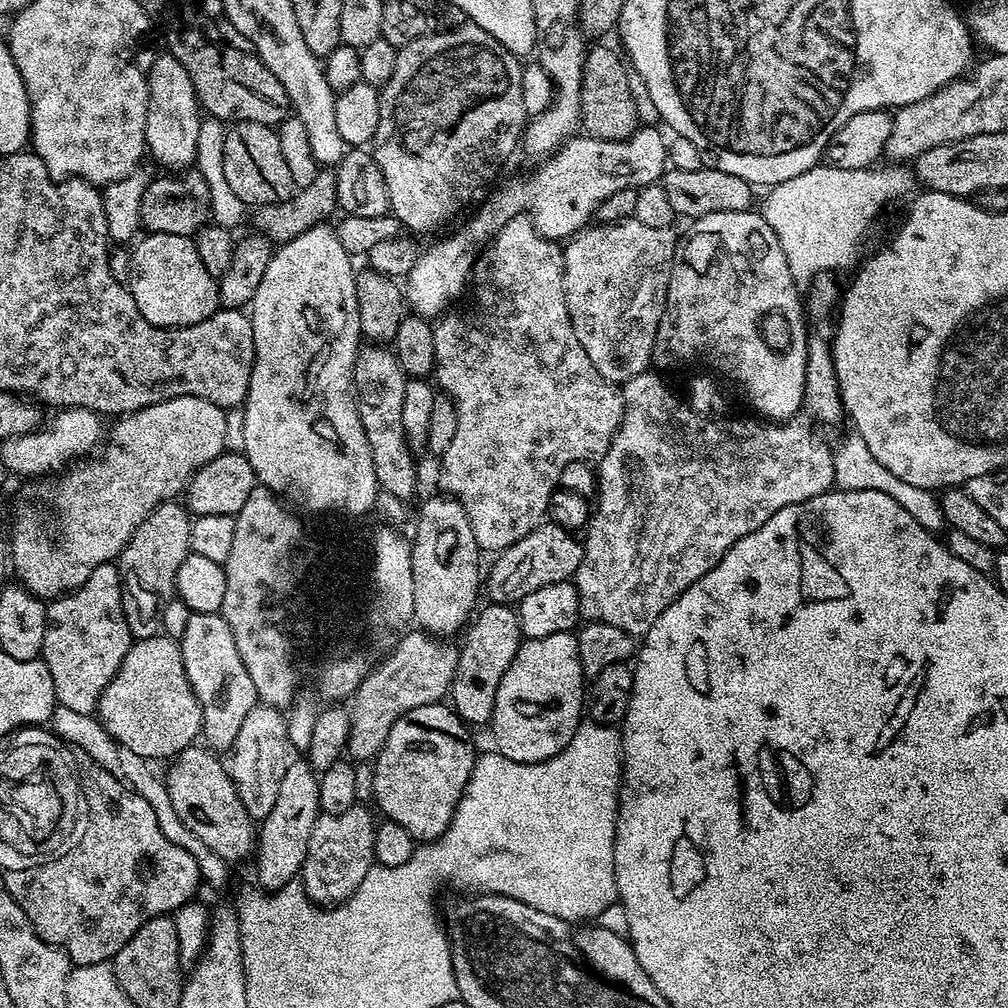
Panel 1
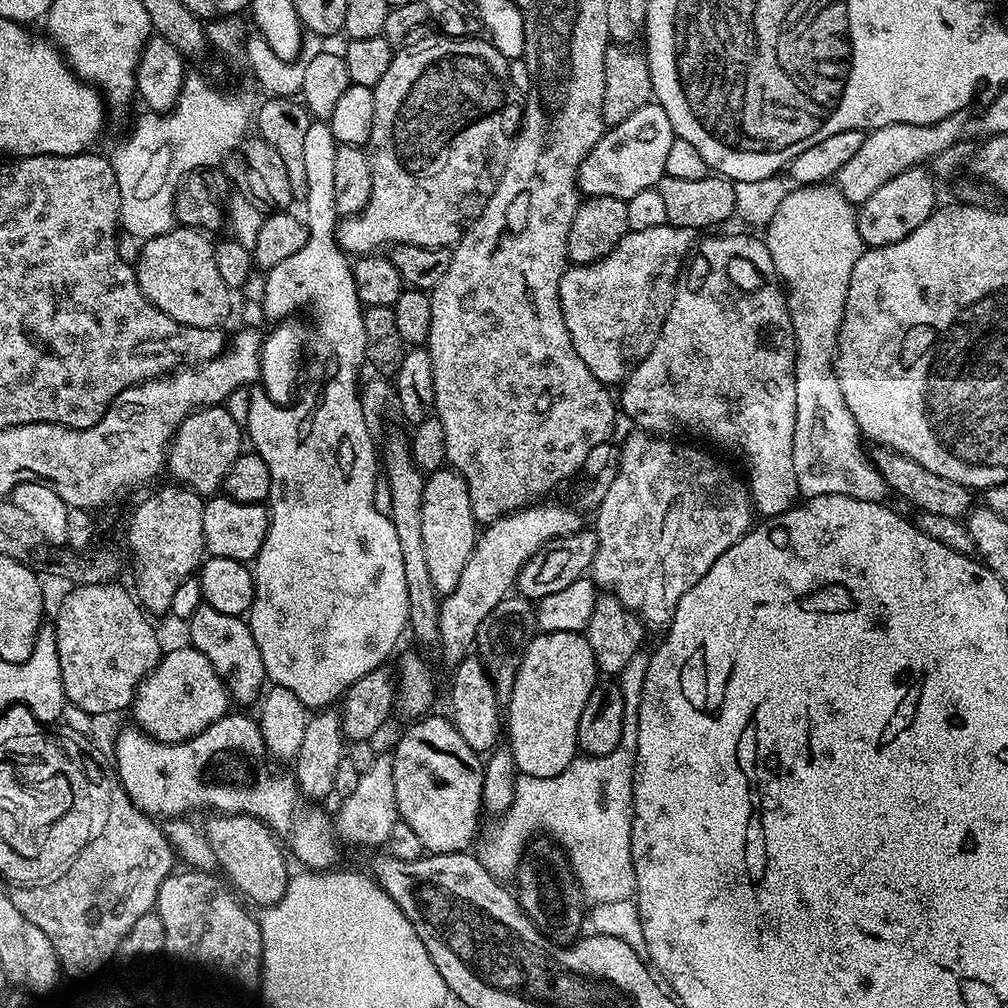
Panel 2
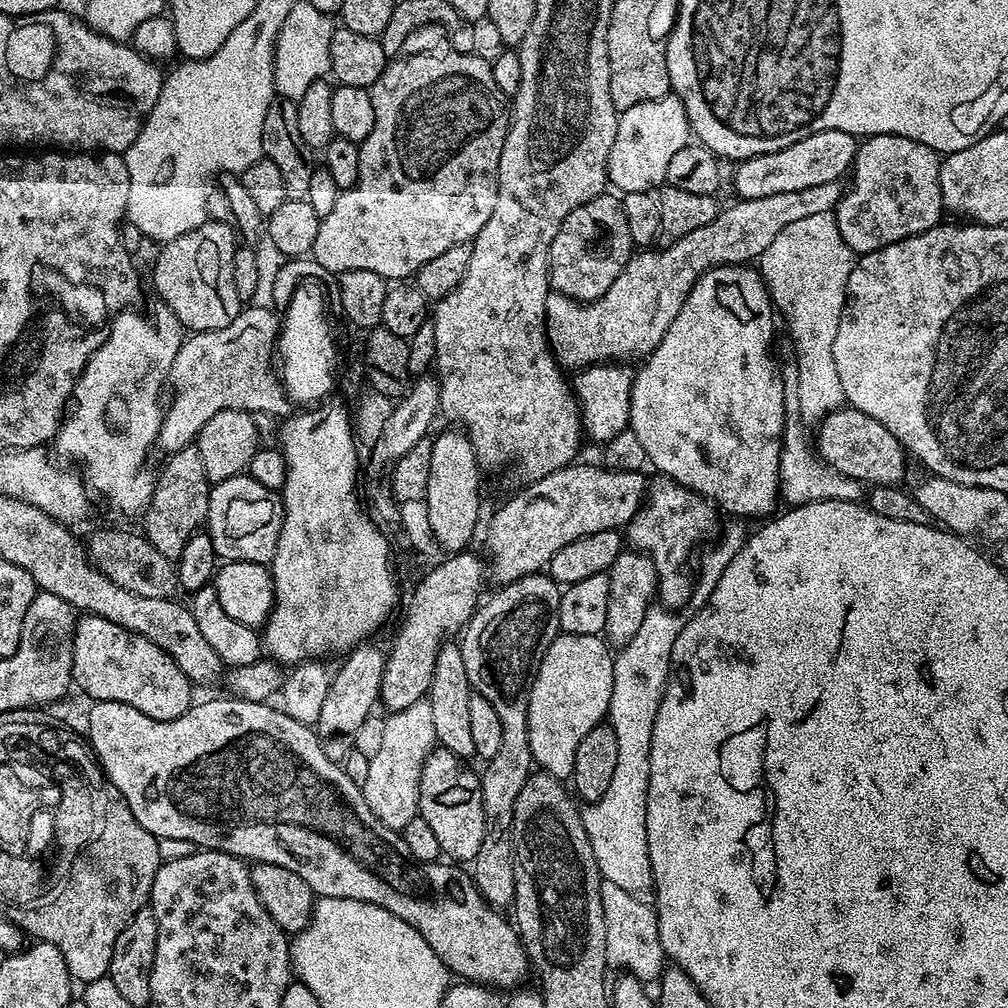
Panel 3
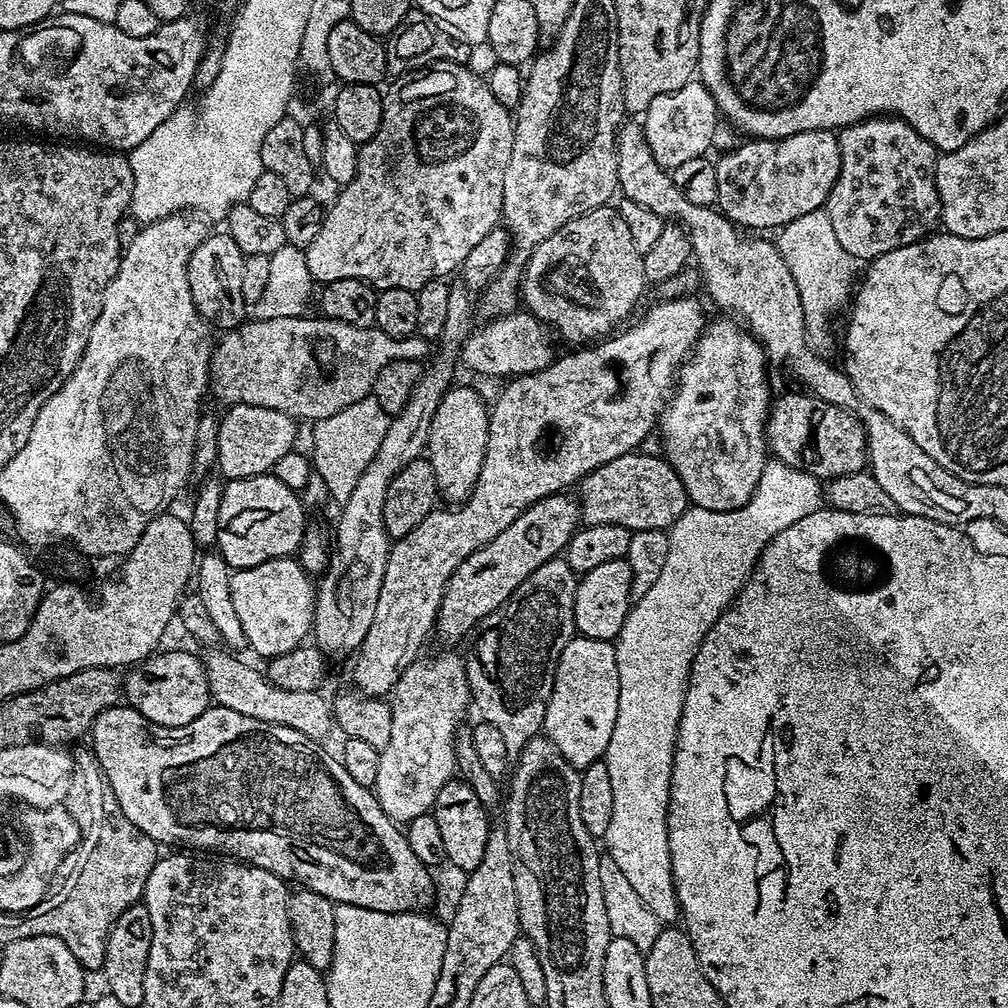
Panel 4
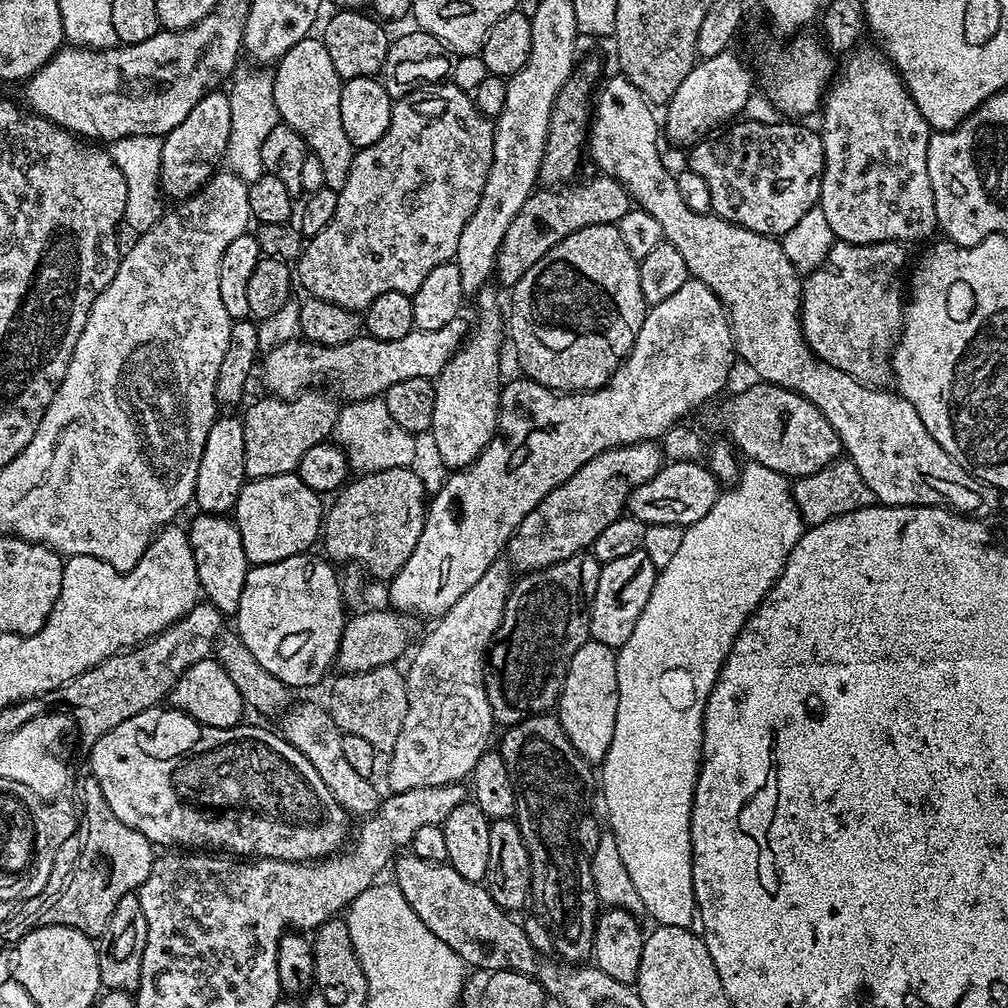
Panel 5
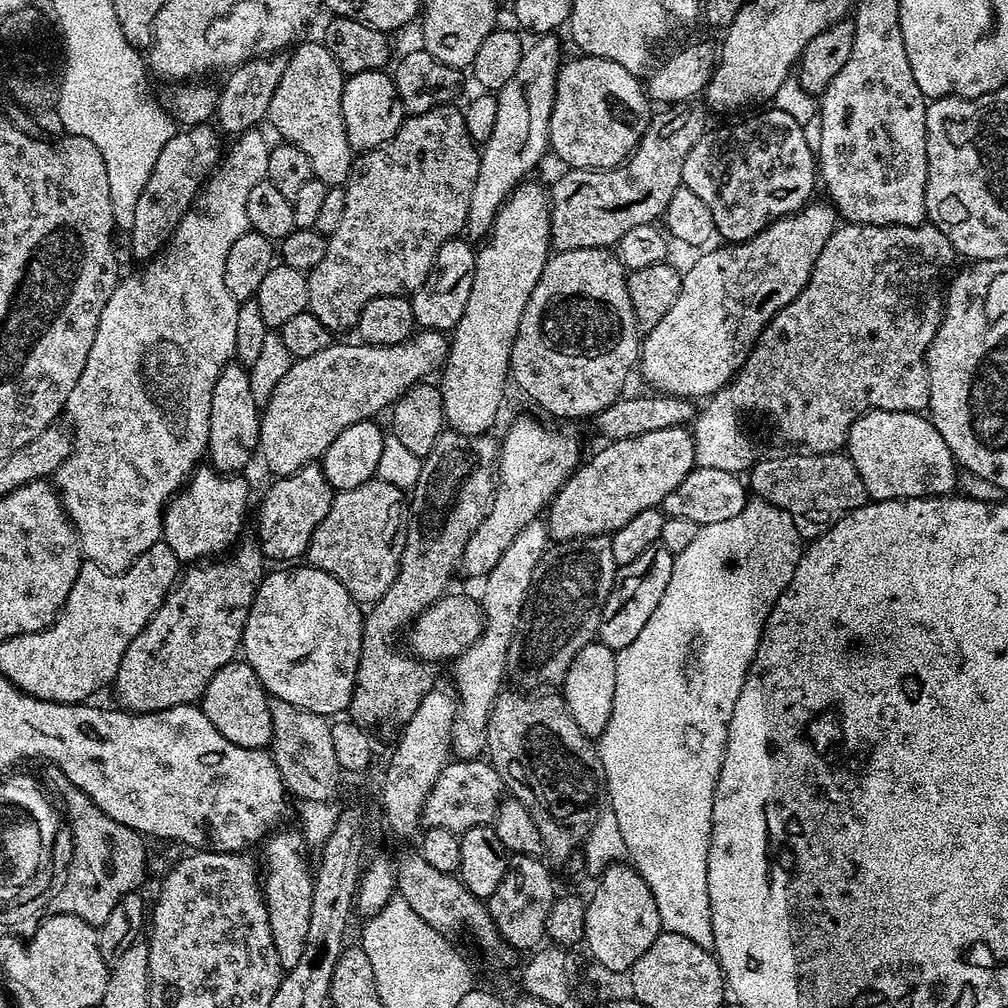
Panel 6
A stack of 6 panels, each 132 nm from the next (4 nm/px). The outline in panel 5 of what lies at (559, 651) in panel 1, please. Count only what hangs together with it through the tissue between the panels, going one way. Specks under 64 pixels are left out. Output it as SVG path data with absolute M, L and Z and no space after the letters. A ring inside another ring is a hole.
M589 638L570 658L560 691L558 719L562 730L566 730L566 738L570 738L574 750L593 766L604 761L614 738L614 722L618 718L616 653L617 649Z

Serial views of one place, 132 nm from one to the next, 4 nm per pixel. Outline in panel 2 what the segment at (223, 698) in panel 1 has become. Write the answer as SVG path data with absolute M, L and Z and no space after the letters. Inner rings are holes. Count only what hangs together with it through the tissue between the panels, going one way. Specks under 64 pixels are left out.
M201 603L200 608L194 610L192 619L187 621L186 628L189 638L192 639L189 640L191 647L197 648L199 652L206 654L206 658L210 658L214 670L223 678L228 695L235 703L237 700L240 704L248 704L261 695L266 684L262 654L258 654L258 642L254 642L254 634L250 634L247 619L221 614L209 604Z

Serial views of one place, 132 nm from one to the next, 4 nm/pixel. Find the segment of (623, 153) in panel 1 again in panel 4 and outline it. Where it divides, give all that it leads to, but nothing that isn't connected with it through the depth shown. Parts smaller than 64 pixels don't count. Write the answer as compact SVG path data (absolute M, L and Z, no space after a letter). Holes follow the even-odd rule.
M693 78L686 86L670 94L658 94L642 116L642 135L658 166L669 170L682 166L690 158L705 155L716 136L718 109L710 90Z

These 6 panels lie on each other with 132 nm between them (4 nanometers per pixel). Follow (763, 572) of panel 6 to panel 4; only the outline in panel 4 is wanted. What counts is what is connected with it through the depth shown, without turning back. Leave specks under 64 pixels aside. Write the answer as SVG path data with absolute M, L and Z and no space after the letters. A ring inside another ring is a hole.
M772 458L765 464L762 470L762 478L758 478L758 486L754 490L750 502L746 502L746 506L742 506L738 510L726 510L725 512L702 510L695 506L689 506L682 514L682 518L678 518L678 522L674 522L672 527L667 529L670 551L666 554L666 563L662 566L662 571L659 572L658 578L654 581L654 586L650 586L650 590L646 590L646 594L635 597L632 607L628 609L626 622L622 622L622 630L616 635L614 643L616 645L616 661L618 662L618 718L614 718L614 737L618 738L618 743L612 743L606 753L609 761L614 762L616 760L616 764L614 762L614 808L609 829L602 837L602 844L604 843L608 847L605 848L607 855L612 856L614 862L618 862L622 874L626 874L626 878L633 884L634 890L638 890L642 902L646 902L646 906L650 906L651 912L659 918L661 925L672 926L680 920L680 903L674 886L674 874L670 862L670 842L668 841L668 791L670 790L672 763L676 753L676 731L682 718L682 706L686 698L692 663L698 654L698 646L710 630L710 626L714 626L714 622L718 622L718 618L723 614L724 609L735 600L741 586L745 584L752 569L756 567L758 558L765 546L782 530L786 530L786 526L798 522L798 518L806 518L806 514L814 514L814 510L821 508L824 503L822 481L817 476L811 476L803 468L795 468L786 462Z

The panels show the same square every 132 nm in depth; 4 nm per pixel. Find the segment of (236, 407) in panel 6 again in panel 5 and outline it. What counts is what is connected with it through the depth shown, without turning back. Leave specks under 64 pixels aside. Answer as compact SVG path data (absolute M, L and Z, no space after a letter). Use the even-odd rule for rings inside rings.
M217 415L215 422L210 426L210 434L206 434L206 450L202 450L202 462L198 462L198 482L194 504L201 513L209 516L228 514L235 509L238 502L238 494L244 489L246 477L246 436L244 434L244 421L239 415Z

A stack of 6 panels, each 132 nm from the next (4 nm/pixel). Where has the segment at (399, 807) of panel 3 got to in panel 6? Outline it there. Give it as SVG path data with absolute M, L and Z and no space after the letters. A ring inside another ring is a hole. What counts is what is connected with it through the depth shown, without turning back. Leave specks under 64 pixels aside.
M540 518L534 519L522 529L518 538L514 538L514 542L510 542L510 546L506 546L506 554L498 558L498 566L494 566L494 570L483 577L484 632L451 665L451 683L460 684L456 717L452 723L452 752L461 760L479 757L485 751L488 743L488 715L502 691L500 683L504 680L504 667L508 660L510 664L516 627L520 625L524 603L532 591L532 575L549 547L547 523Z

